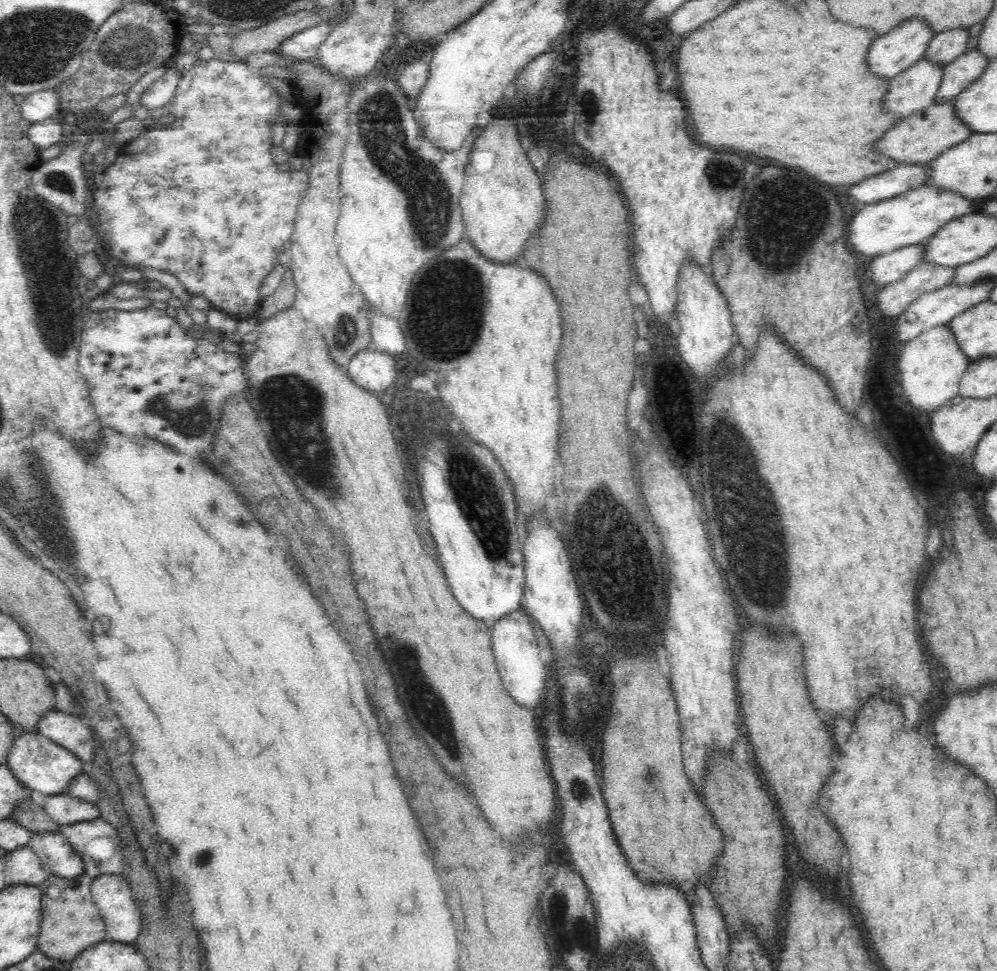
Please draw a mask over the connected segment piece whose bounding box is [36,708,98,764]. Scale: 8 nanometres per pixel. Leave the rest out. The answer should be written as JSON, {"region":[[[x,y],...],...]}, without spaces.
{"region":[[[54,708],[37,722],[36,732],[73,752],[84,764],[92,763],[98,739],[81,716]]]}

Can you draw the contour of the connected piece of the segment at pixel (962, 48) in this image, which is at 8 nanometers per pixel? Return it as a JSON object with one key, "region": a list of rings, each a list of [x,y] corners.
{"region":[[[953,28],[935,34],[924,58],[932,60],[933,64],[946,66],[967,51],[969,39],[969,30],[965,28]]]}

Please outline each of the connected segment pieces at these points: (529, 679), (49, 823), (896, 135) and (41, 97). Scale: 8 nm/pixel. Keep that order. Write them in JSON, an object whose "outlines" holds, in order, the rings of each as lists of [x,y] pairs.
{"outlines":[[[[520,609],[513,610],[508,614],[505,614],[501,619],[495,620],[491,628],[491,641],[492,641],[492,653],[494,653],[495,663],[497,664],[502,684],[506,689],[506,693],[511,697],[514,697],[514,701],[519,705],[528,707],[532,710],[537,709],[542,704],[542,695],[549,691],[550,687],[546,682],[546,664],[540,659],[539,653],[541,646],[539,645],[539,639],[534,633],[532,622],[528,615],[523,613]]],[[[19,800],[10,817],[18,824],[27,828],[30,833],[58,831],[59,824],[54,822],[43,806],[38,805],[34,800]]],[[[955,98],[950,104],[932,104],[928,108],[916,111],[905,119],[898,121],[886,134],[874,142],[876,151],[894,159],[894,163],[902,164],[930,162],[940,156],[947,148],[960,144],[970,138],[970,127],[962,123],[955,108]]],[[[56,89],[40,90],[40,92],[33,92],[19,99],[22,118],[36,123],[57,117],[60,105],[54,90]]]]}

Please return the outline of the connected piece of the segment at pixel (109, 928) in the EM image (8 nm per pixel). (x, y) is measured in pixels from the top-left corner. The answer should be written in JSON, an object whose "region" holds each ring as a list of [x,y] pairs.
{"region":[[[121,875],[97,876],[91,884],[91,895],[104,921],[106,940],[134,942],[143,918],[128,881]]]}

